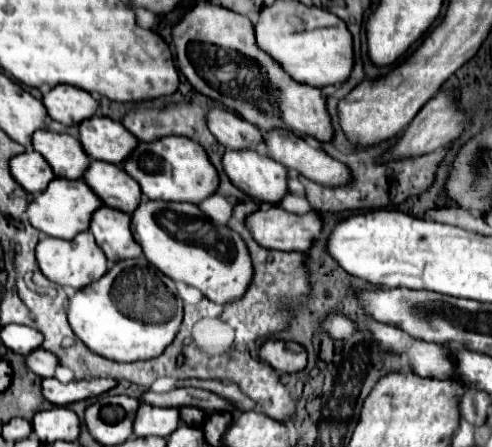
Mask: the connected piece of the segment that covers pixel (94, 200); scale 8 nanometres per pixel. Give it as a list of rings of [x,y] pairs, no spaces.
[[[55,178],[45,192],[33,198],[33,202],[27,206],[27,216],[29,222],[45,232],[47,236],[63,238],[63,240],[73,240],[77,234],[89,230],[93,212],[101,208],[101,198],[83,182],[83,180],[67,180],[67,178]]]

